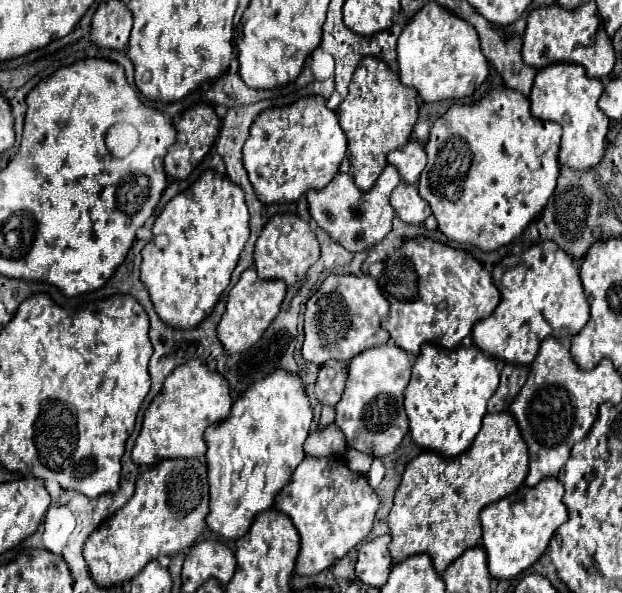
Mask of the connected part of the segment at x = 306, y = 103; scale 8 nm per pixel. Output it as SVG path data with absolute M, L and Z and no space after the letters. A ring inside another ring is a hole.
M307 96L291 106L269 108L263 114L259 114L251 124L251 134L243 146L243 164L247 168L255 194L261 202L265 204L295 202L311 188L321 190L339 172L339 164L345 158L345 150L347 150L347 136L339 126L337 114L329 110L325 102L327 100L323 96Z

